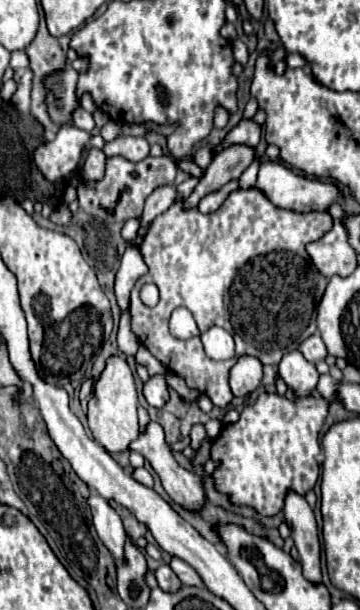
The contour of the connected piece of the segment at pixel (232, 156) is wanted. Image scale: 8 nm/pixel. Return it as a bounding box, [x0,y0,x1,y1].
[179,146,253,210]

